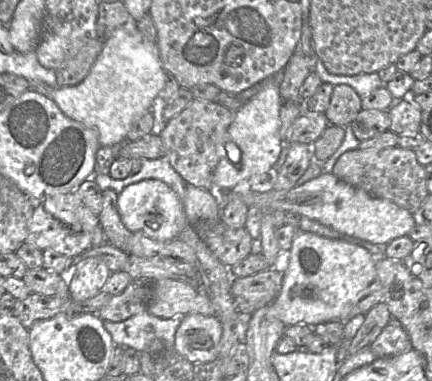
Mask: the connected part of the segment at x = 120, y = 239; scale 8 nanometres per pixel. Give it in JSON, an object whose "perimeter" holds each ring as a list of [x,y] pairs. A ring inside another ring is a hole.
{"perimeter":[[[106,189],[102,191],[102,195],[102,209],[98,218],[106,241],[128,253],[128,238],[132,232],[128,231],[121,221],[118,210],[118,194],[111,189]]]}

